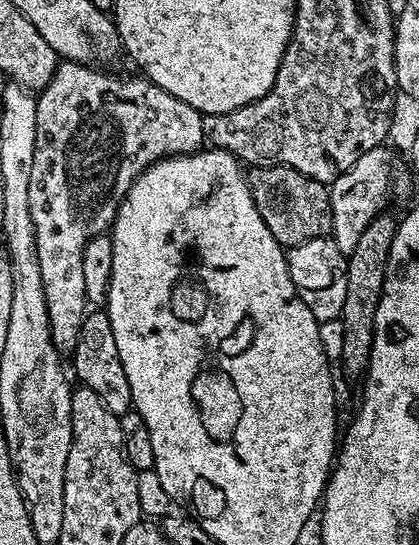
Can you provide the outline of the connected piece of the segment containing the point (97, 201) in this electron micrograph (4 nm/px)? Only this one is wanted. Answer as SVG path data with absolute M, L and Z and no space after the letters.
M57 63L56 72L50 78L50 82L45 88L39 89L36 96L34 167L30 169L30 218L33 219L38 265L42 274L46 306L49 308L49 326L52 328L52 341L60 350L75 348L76 339L86 315L86 309L89 307L88 295L86 294L86 277L82 274L82 254L86 250L88 243L96 236L105 235L111 229L120 209L120 203L124 200L124 195L128 193L137 176L141 176L150 165L170 156L188 156L191 152L199 152L206 144L202 134L204 116L194 106L182 102L182 98L174 98L174 94L162 90L158 85L149 82L147 79L131 80L128 76L115 76L114 73L108 71L112 70L101 70L91 64Z

